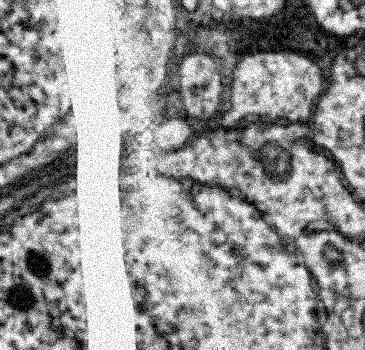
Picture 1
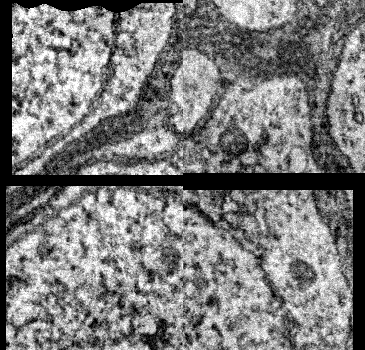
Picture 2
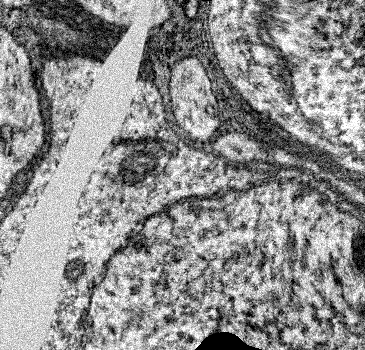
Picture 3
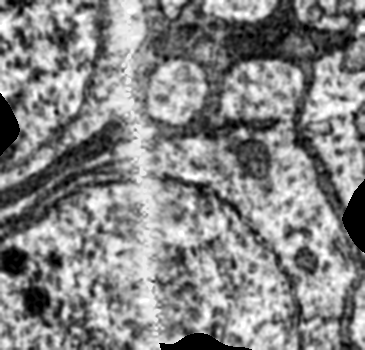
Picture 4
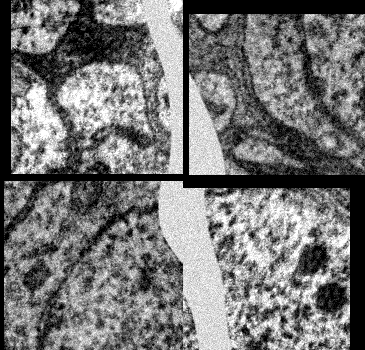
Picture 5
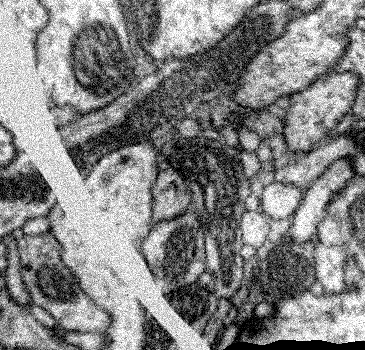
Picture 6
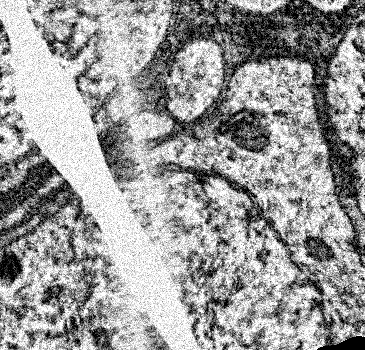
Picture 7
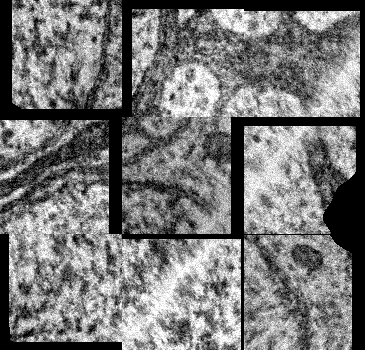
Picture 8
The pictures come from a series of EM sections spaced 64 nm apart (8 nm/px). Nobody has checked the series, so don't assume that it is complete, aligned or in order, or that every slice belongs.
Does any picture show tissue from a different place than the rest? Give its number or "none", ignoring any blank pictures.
6

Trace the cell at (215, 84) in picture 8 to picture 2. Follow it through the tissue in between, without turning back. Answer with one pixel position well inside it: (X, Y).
(187, 82)

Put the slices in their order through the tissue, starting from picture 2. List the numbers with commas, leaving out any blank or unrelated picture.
2, 8, 7, 3, 4, 1, 5

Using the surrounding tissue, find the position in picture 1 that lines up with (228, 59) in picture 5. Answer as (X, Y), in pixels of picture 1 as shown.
(182, 40)

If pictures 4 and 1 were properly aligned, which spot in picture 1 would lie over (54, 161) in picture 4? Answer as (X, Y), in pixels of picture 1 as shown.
(45, 161)

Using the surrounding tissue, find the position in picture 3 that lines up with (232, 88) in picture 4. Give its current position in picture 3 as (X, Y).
(154, 101)

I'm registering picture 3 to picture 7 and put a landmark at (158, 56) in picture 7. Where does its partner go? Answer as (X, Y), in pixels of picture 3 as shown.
(220, 70)

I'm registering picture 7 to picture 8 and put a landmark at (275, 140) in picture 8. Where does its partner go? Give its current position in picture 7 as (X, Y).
(294, 107)

